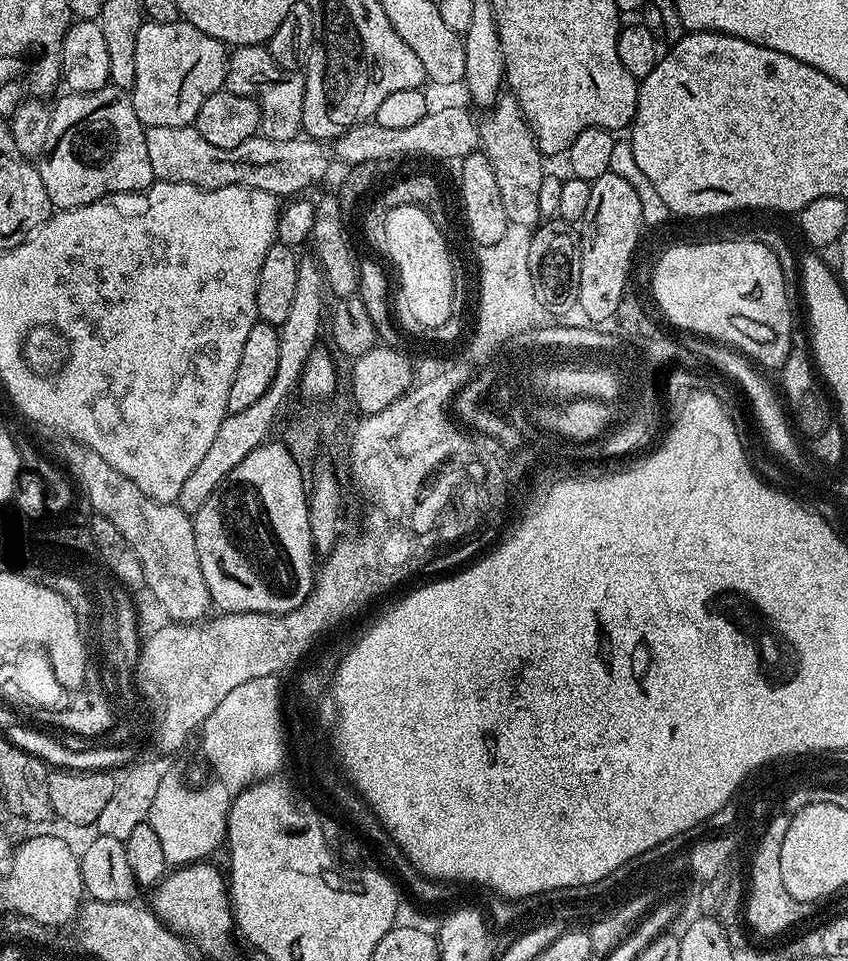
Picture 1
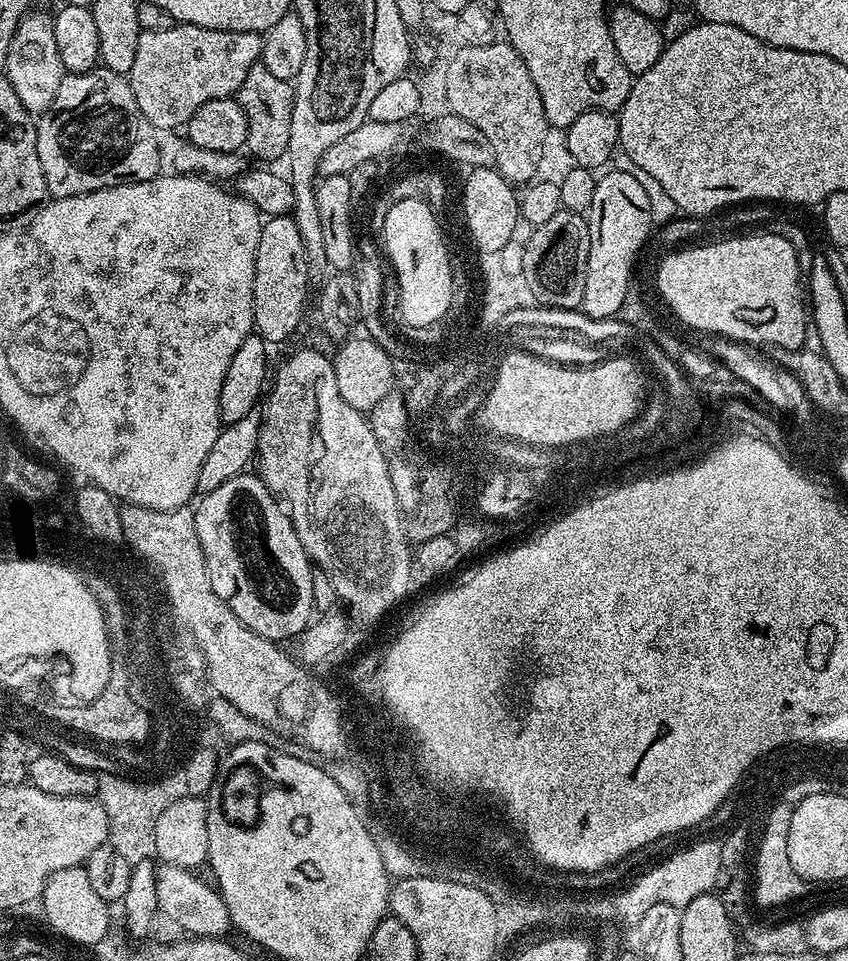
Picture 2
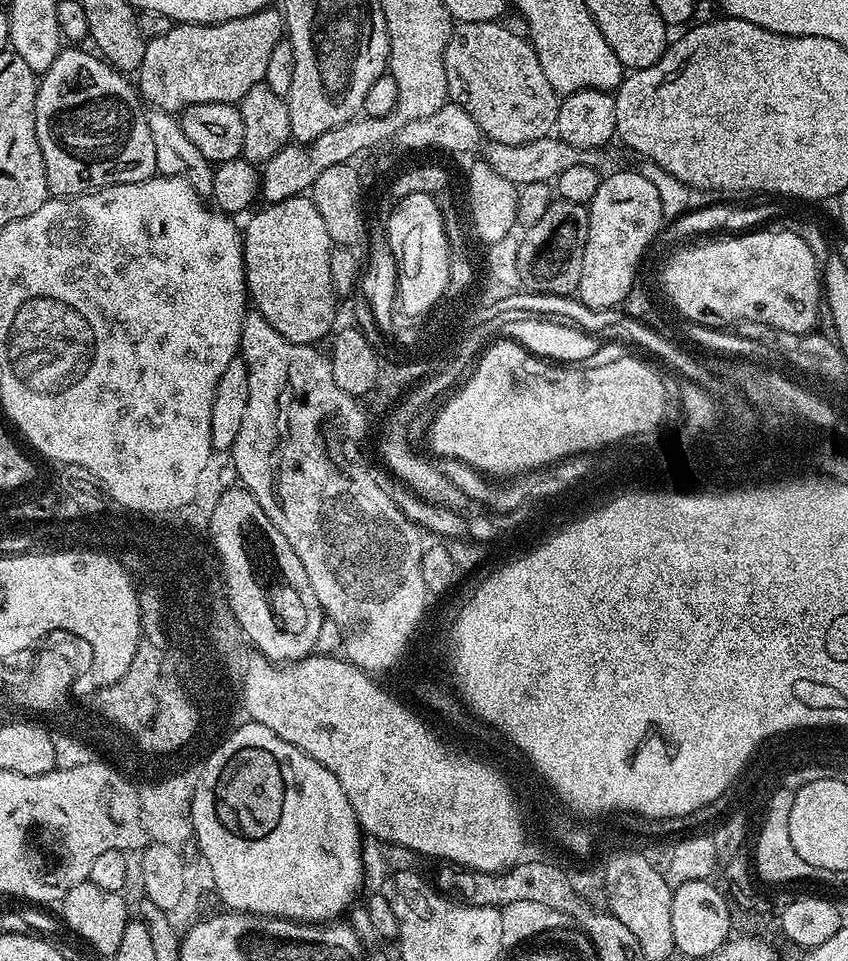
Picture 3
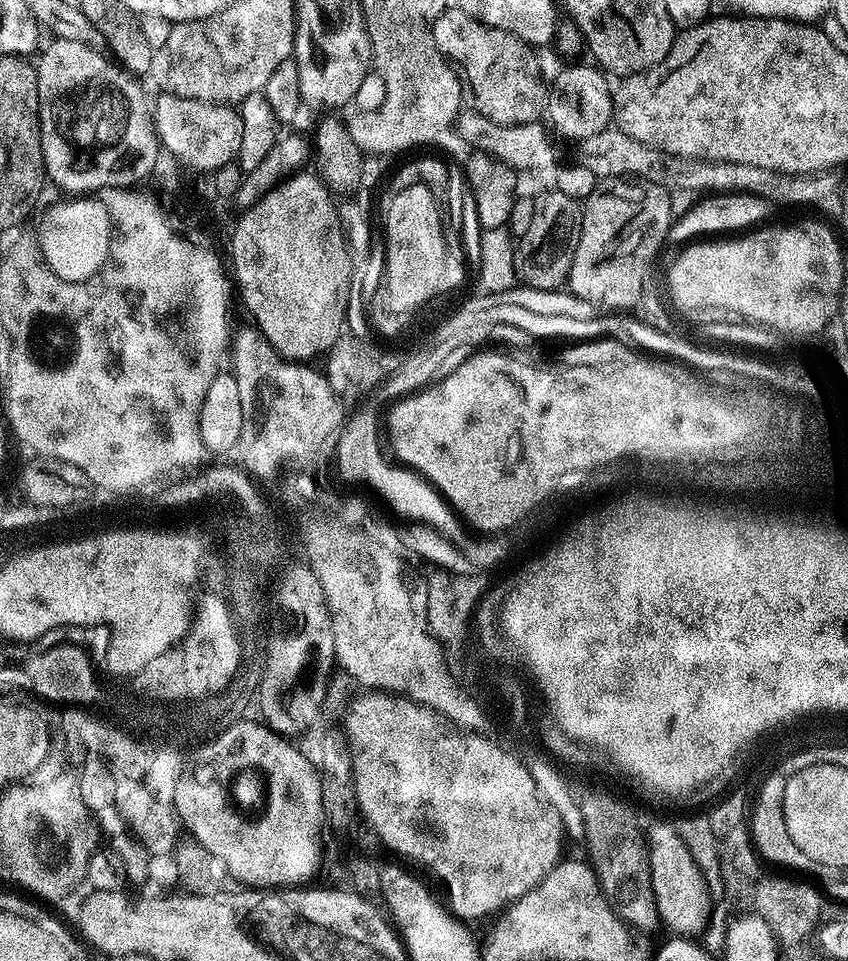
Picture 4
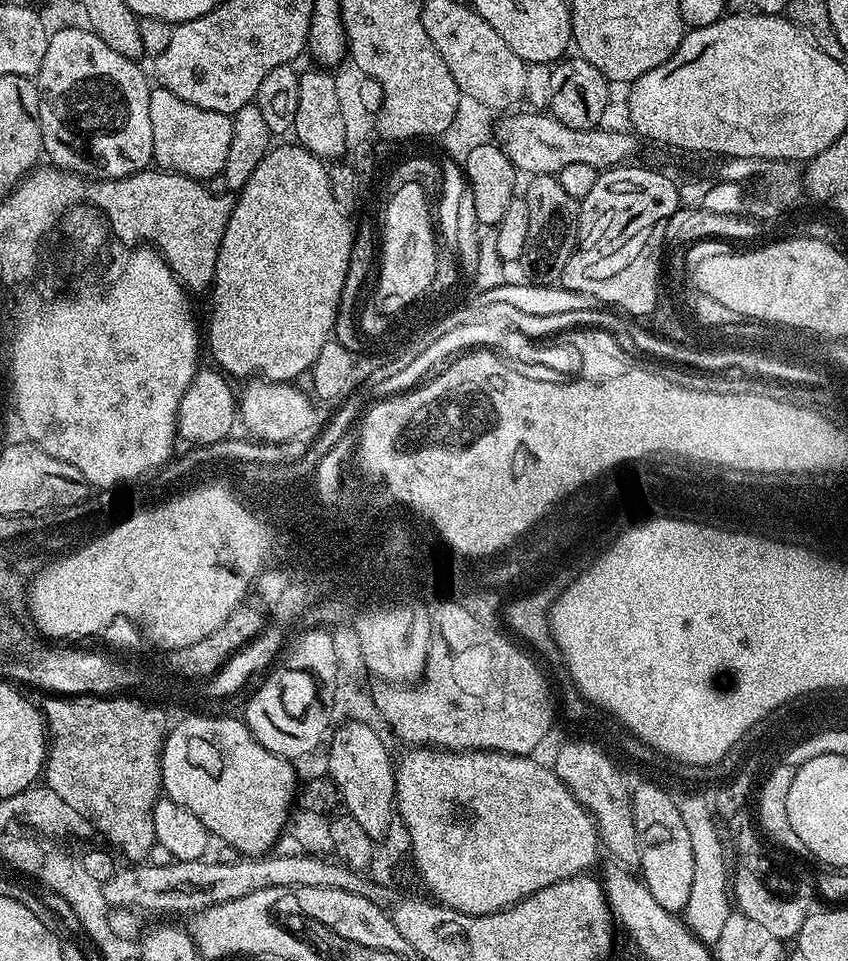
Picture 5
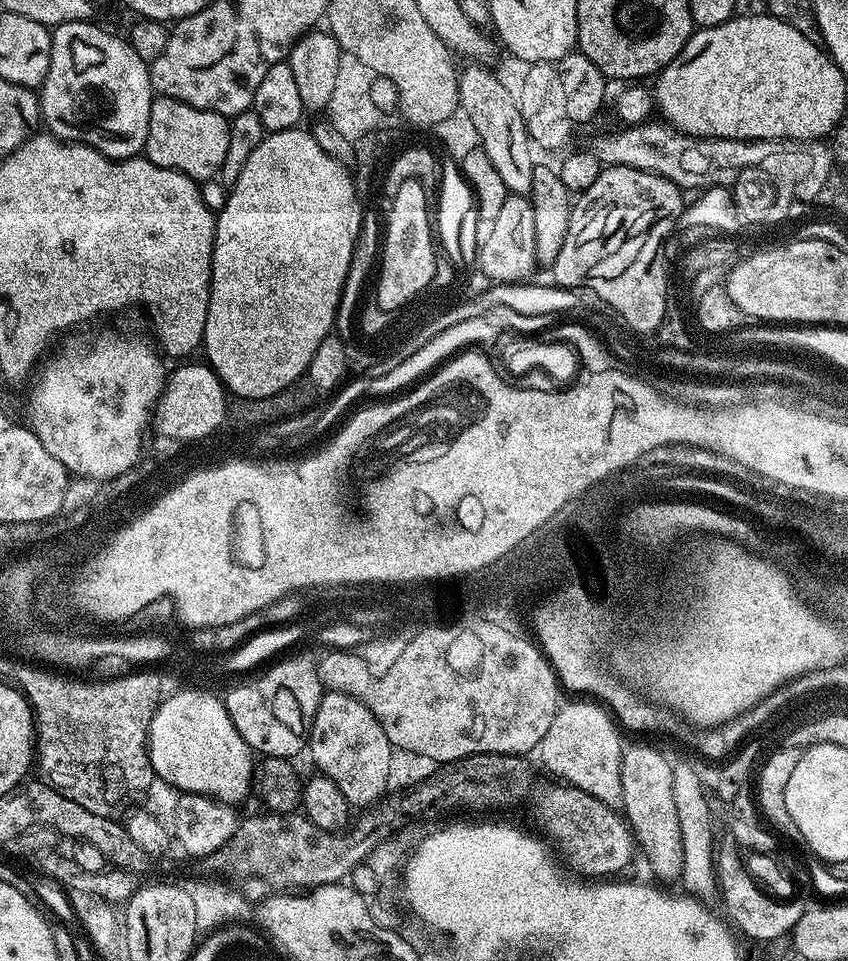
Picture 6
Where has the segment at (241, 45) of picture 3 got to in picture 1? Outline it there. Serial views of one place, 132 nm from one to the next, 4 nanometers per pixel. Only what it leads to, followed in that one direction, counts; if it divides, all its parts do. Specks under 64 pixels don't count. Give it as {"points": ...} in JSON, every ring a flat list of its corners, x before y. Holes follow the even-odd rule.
{"points":[[181,18,174,22,145,19,138,30,138,47,134,49,134,86,130,90,134,114,145,129,154,126,195,125,198,110,210,94,224,88,229,49,218,38,202,34,198,26]]}

